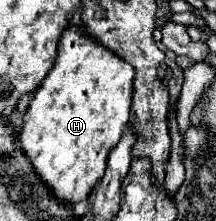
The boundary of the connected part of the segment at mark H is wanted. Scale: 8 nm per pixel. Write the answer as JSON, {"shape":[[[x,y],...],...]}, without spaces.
{"shape":[[[69,24],[63,32],[57,48],[57,62],[37,88],[23,118],[23,128],[19,130],[19,144],[23,150],[27,150],[27,156],[31,156],[35,172],[39,170],[43,180],[47,180],[47,184],[51,184],[51,188],[55,188],[63,200],[71,200],[71,204],[77,204],[89,196],[95,182],[105,172],[109,150],[119,142],[123,128],[131,120],[135,74],[129,62],[83,32],[85,30],[81,24]]]}

